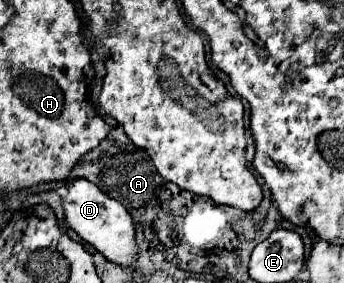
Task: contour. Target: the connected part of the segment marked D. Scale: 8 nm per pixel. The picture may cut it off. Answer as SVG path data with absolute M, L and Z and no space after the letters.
M75 179L69 189L63 191L63 209L67 217L67 225L89 245L93 245L107 261L133 267L137 261L137 239L135 239L135 223L129 211L107 193L103 193L97 185L87 179Z

